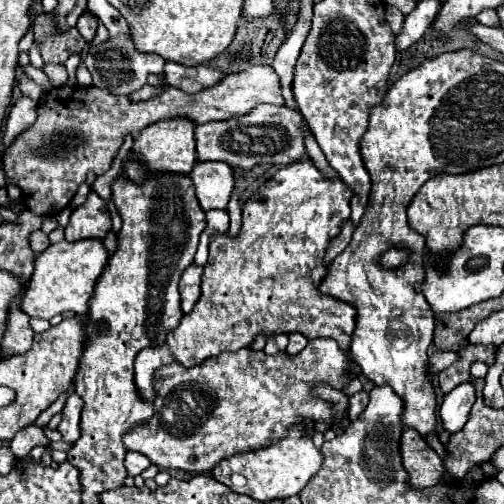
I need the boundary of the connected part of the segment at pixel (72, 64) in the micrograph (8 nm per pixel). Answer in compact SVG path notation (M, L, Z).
M78 55L78 57L72 57L72 59L68 59L68 61L64 63L64 67L66 67L66 71L68 71L68 81L66 81L64 87L76 87L76 85L78 85L78 83L76 83L76 69L78 69L78 65L80 65L80 55Z

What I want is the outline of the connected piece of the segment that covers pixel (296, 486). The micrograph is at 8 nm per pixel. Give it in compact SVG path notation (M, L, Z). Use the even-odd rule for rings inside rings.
M294 429L292 437L278 439L268 447L224 457L212 469L212 477L236 493L248 495L262 503L270 503L274 499L286 499L290 495L298 495L300 489L310 481L310 477L320 469L320 465L322 465L322 453L314 447L312 439L308 439L304 431ZM234 477L238 479L242 477L242 485L234 485Z

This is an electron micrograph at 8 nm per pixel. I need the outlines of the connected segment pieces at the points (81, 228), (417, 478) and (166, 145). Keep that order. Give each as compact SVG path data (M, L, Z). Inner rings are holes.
M94 191L88 193L86 201L76 207L70 215L70 223L66 227L66 241L80 241L80 239L104 239L104 235L112 229L112 221L104 199L100 199Z
M406 429L402 433L400 455L408 473L408 485L412 485L412 489L434 487L444 473L444 461L414 429Z
M172 117L164 121L156 121L148 127L144 127L136 137L132 145L132 153L128 155L128 161L124 165L124 175L136 183L144 179L144 171L138 169L138 163L148 171L176 171L188 175L196 163L196 139L194 139L196 123L188 117Z

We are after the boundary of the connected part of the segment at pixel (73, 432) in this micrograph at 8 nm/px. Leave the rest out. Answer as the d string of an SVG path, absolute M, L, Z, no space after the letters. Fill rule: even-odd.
M76 393L68 395L66 405L60 411L62 413L62 421L58 425L58 431L62 433L62 439L68 441L68 443L74 443L80 437L80 427L78 427L80 411L82 411L82 397L76 395Z

